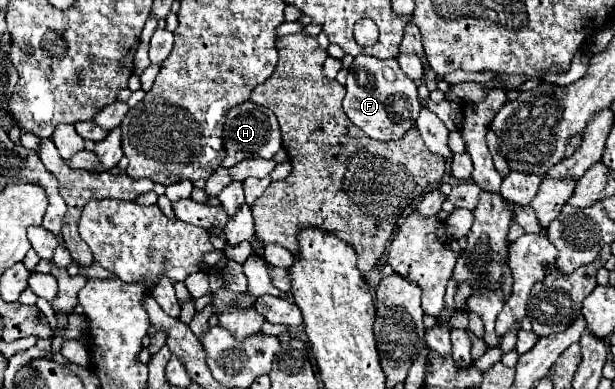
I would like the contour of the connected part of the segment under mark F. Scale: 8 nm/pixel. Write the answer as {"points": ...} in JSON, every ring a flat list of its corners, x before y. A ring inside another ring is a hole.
{"points":[[365,54,355,56,353,64,349,66,345,88,347,94,343,98,343,110,349,120,369,138,381,142,399,140,409,128,415,126,415,120,421,110,421,104,417,100,417,86,411,78,403,74,395,58,377,60]]}

